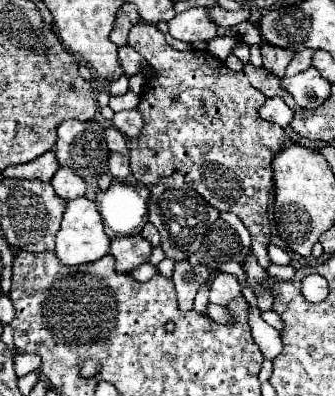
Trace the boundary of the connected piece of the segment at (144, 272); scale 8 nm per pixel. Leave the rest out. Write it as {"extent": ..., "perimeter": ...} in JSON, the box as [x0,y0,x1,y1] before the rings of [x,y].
{"extent":[131,263,159,281],"perimeter":[[[145,263],[145,265],[137,267],[137,269],[131,273],[131,277],[133,277],[133,279],[137,279],[137,281],[149,281],[149,279],[153,279],[157,273],[159,273],[159,271],[157,271],[157,267],[155,267],[155,265]]]}

